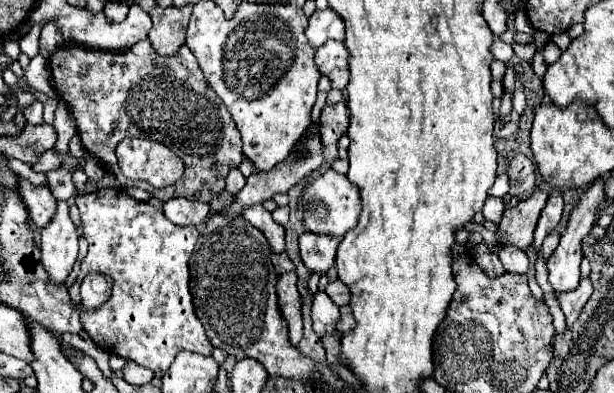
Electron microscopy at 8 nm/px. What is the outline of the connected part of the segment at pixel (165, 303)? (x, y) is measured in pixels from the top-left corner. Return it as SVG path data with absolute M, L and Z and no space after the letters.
M100 189L100 191L94 191L94 193L78 195L76 205L78 205L78 209L80 209L80 217L82 217L82 223L84 223L84 237L86 237L86 241L88 241L88 255L86 255L84 261L82 261L80 275L76 277L74 285L68 289L68 291L70 291L70 297L72 297L74 303L80 303L80 291L78 291L78 289L80 289L80 283L82 283L82 279L84 279L88 273L92 273L92 271L94 271L94 273L110 275L112 281L114 281L110 299L108 299L98 311L86 313L86 315L82 317L84 331L90 335L90 339L92 339L98 347L102 347L104 351L108 351L108 353L112 353L112 355L118 355L118 357L124 357L124 359L130 359L130 361L134 361L134 363L138 363L138 365L142 365L142 367L152 369L154 373L164 373L164 371L172 365L172 361L174 361L174 357L176 357L178 351L194 351L194 353L200 353L200 355L212 355L212 345L210 345L210 341L206 339L204 327L202 327L202 323L198 321L198 317L194 315L192 295L190 295L190 287L188 287L188 281L190 281L190 277L188 277L188 259L190 259L192 249L194 249L194 245L196 245L196 241L198 241L198 237L200 237L198 229L196 229L194 225L190 225L190 227L176 227L176 225L172 225L172 223L162 215L162 209L152 207L152 205L146 205L146 203L140 203L140 201L134 201L134 199L130 199L122 189Z

